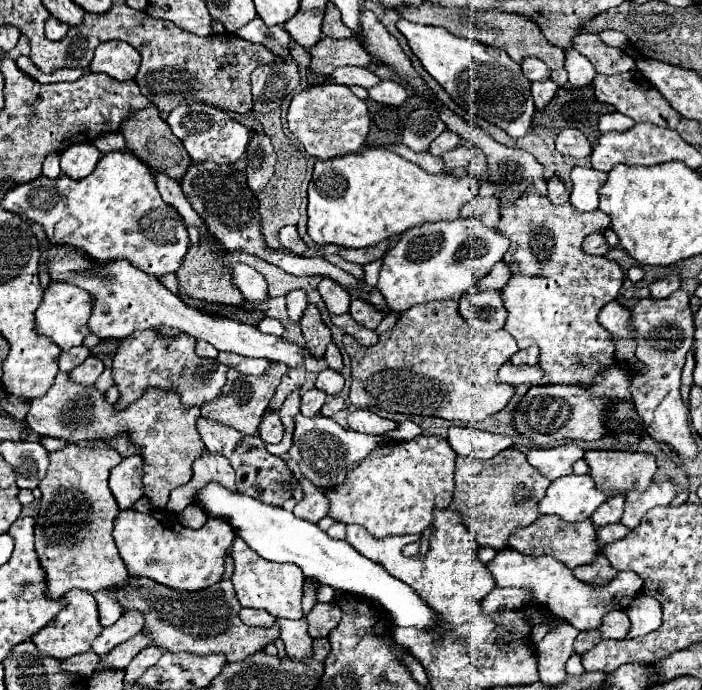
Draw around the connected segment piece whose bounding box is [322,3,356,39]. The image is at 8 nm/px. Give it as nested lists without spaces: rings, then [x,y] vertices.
[[[328,3],[328,7],[326,7],[322,31],[326,37],[334,37],[334,39],[350,39],[350,35],[356,35],[356,33],[350,33],[350,29],[342,23],[340,11],[334,3]]]

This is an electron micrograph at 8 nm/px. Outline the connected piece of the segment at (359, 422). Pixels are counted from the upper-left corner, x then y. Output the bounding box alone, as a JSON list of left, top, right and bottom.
[348,409,398,435]

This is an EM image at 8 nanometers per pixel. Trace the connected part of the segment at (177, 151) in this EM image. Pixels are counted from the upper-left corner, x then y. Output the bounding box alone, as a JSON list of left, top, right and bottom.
[120,105,192,181]

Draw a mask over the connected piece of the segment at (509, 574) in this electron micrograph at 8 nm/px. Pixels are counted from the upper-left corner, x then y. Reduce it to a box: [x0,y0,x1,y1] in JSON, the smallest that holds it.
[486,547,642,631]

